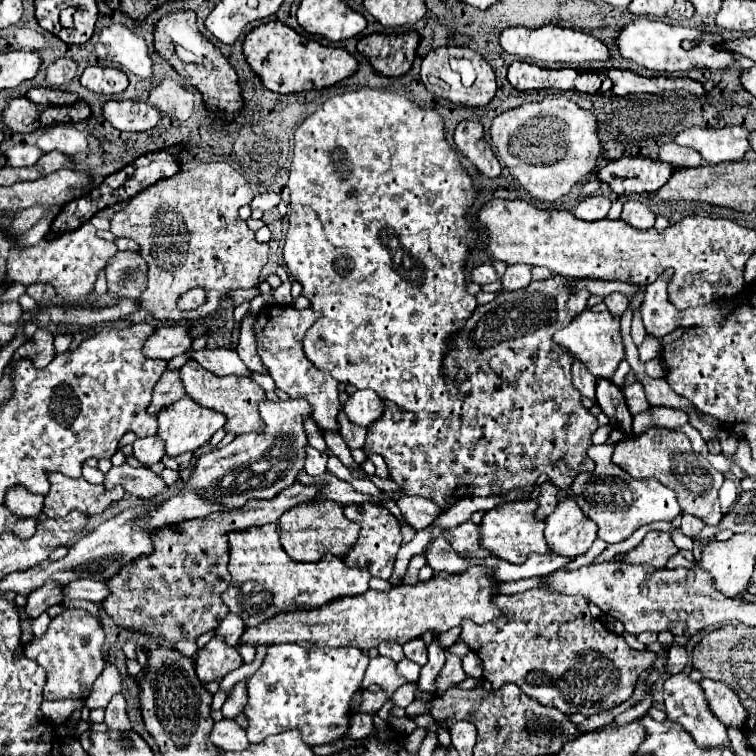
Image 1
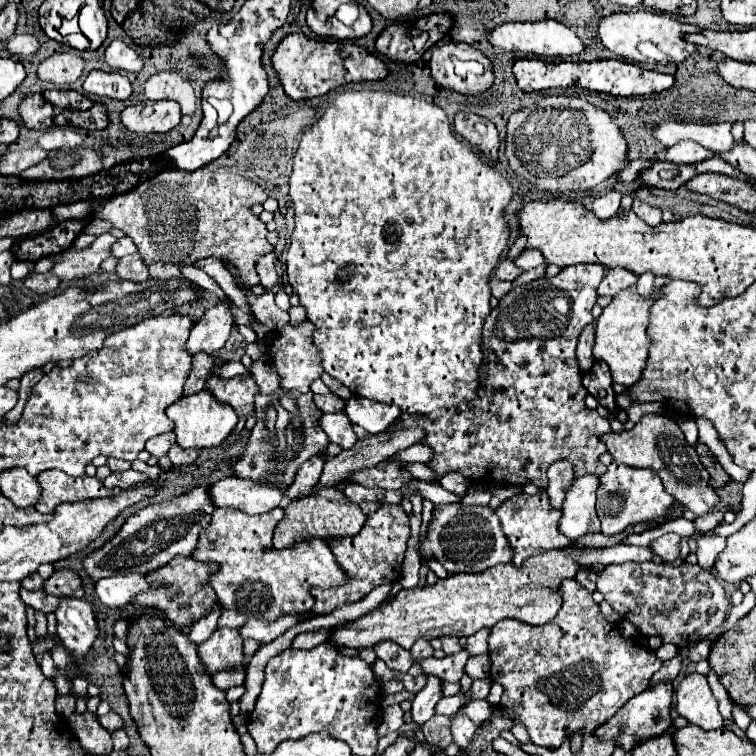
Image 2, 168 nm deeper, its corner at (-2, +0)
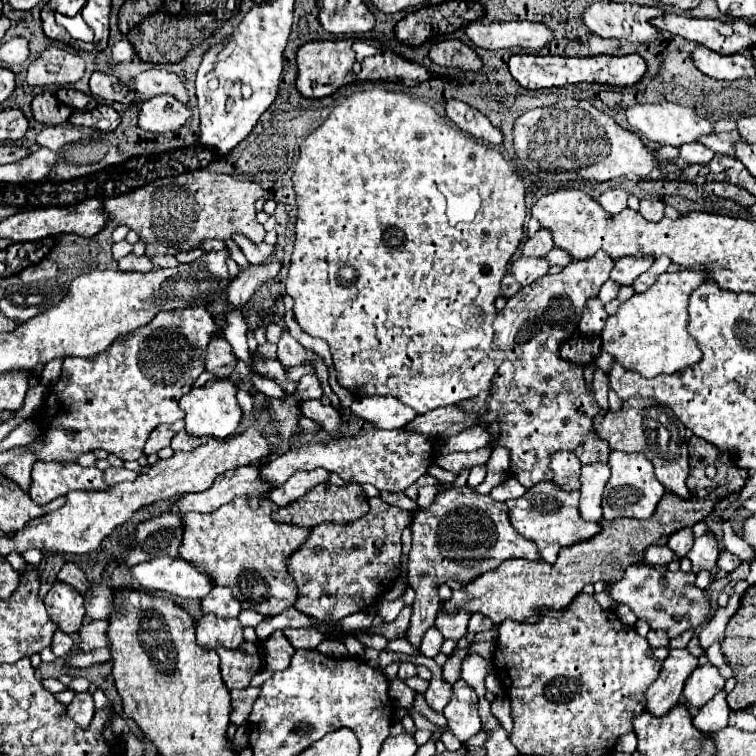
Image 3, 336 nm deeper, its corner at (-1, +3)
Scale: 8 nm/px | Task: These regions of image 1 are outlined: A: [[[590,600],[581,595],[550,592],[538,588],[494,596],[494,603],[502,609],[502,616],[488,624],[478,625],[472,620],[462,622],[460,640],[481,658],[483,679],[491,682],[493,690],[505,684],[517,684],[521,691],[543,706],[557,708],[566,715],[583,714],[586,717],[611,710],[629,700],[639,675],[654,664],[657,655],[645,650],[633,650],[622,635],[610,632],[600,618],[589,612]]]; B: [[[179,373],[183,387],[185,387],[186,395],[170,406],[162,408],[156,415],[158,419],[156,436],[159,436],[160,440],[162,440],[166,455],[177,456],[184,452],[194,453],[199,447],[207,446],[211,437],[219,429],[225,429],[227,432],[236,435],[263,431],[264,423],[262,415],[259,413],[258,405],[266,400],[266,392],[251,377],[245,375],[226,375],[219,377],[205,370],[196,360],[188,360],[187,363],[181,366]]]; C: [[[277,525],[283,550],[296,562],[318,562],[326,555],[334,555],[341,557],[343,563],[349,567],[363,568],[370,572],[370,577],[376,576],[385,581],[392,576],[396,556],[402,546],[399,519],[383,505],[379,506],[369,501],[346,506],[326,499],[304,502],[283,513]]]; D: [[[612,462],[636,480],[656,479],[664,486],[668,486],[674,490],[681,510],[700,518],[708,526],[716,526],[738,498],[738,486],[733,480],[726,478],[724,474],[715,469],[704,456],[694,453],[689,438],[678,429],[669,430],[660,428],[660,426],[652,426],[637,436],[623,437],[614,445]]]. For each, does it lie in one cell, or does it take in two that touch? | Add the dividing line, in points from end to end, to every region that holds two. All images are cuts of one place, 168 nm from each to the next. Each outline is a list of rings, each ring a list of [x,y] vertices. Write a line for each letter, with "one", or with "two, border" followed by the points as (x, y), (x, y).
A: one
B: two, border (185, 395), (191, 397), (198, 404), (220, 412), (226, 420), (224, 428)
C: two, border (345, 506), (344, 515), (354, 521), (359, 530), (354, 544), (341, 557)
D: two, border (726, 478), (717, 492), (720, 509), (724, 514)

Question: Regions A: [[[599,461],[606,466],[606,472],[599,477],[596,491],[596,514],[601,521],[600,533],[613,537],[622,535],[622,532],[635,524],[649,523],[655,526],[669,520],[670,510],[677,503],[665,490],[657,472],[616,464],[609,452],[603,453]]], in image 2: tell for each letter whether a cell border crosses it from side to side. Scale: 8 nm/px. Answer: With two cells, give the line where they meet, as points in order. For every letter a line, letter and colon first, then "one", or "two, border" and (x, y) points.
A: one

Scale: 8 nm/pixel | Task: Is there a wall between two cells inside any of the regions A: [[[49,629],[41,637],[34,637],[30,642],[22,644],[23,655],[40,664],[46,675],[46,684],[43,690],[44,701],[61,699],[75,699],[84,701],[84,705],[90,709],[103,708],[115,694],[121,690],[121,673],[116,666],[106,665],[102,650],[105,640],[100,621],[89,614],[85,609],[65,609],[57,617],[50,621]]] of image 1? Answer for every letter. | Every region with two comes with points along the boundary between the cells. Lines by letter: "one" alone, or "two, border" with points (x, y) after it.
A: two, border (106, 665), (94, 680), (92, 688), (84, 700)

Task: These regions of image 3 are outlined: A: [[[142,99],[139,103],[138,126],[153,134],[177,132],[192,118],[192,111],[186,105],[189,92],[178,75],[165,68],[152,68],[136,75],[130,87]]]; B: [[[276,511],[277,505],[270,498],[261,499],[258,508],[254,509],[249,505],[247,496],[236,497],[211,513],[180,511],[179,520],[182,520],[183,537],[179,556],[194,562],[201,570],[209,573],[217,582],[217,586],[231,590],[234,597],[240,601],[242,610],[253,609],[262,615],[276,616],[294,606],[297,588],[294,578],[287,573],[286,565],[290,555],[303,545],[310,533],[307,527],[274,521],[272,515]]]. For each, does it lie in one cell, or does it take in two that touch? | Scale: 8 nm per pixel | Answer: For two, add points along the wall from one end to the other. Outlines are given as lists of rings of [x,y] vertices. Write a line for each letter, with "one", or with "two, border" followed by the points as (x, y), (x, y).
A: two, border (142, 100), (158, 94), (169, 94), (185, 104)
B: one

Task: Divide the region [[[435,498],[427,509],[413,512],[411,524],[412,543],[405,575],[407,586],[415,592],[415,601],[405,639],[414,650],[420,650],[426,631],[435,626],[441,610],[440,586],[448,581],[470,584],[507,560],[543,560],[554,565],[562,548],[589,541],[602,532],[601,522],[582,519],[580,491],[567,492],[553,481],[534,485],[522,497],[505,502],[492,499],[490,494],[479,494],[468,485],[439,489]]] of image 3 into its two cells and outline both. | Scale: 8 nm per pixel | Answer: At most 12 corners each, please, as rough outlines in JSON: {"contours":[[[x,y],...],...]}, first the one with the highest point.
{"contours":[[[543,482],[505,501],[514,529],[554,565],[562,548],[589,541],[579,490]],[[468,485],[413,512],[405,639],[420,650],[440,586],[539,560],[505,502]]]}

